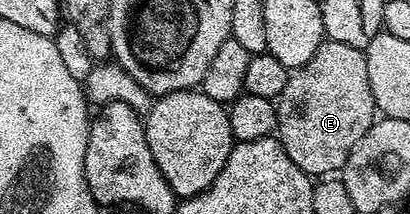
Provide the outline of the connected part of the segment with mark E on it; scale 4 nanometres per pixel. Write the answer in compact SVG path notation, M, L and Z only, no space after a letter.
M329 39L315 49L311 61L296 68L290 74L283 93L276 99L277 129L276 138L281 148L299 165L299 169L310 177L329 177L344 168L347 157L359 145L359 141L371 129L375 122L375 104L371 93L371 81L367 77L365 52L360 47L343 45Z

